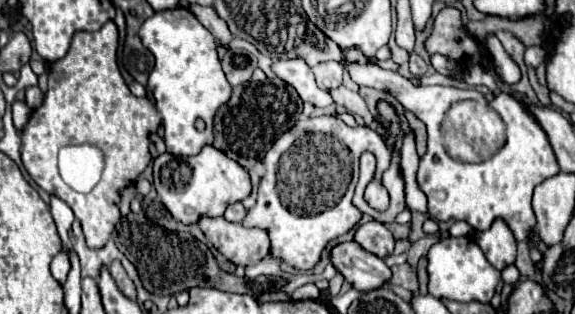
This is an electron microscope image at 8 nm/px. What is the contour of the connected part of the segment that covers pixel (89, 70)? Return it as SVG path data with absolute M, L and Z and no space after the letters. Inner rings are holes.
M107 21L95 33L87 33L87 31L77 33L73 37L69 53L61 61L51 65L49 91L45 93L41 107L37 107L31 113L29 121L21 129L21 143L23 143L21 159L23 159L27 173L41 189L45 189L51 195L57 195L73 209L75 217L79 219L79 223L83 227L87 247L91 247L91 249L101 249L109 241L109 237L115 229L115 223L121 219L119 207L117 207L119 193L127 185L131 185L139 177L139 173L143 173L147 163L151 161L151 153L149 153L151 139L149 137L151 137L151 133L157 131L157 127L161 123L155 105L147 97L135 97L129 91L129 87L125 85L125 81L119 73L119 65L117 65L117 45L119 45L117 41L119 41L118 30L113 21ZM85 143L95 145L103 151L105 165L103 165L99 183L89 193L77 193L71 187L67 187L65 181L61 179L59 167L57 167L57 155L59 155L59 149L65 145L85 145Z

